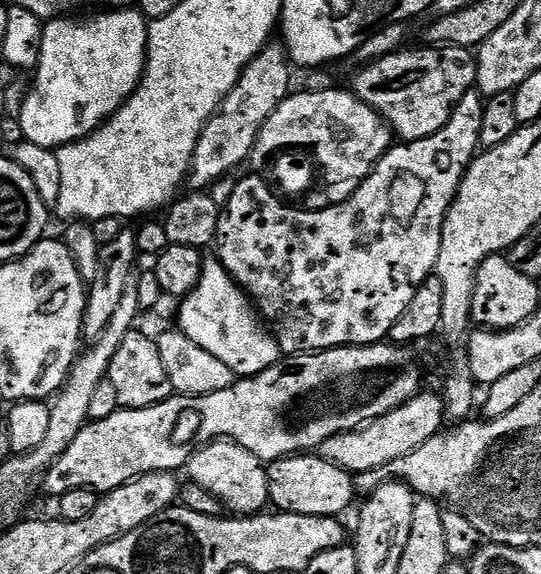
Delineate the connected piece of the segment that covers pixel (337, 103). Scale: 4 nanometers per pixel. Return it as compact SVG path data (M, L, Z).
M329 87L312 89L307 91L308 93L293 92L281 103L278 111L274 111L270 119L266 119L266 127L262 127L252 148L251 164L260 165L263 161L271 162L277 155L283 153L287 145L312 145L312 149L320 153L320 161L328 165L328 177L332 177L332 181L352 181L353 183L365 181L372 174L375 165L392 148L394 134L388 122L380 114L375 113L366 103L362 103L362 99L358 99L355 93L347 88L344 89Z

